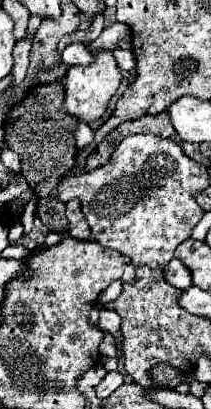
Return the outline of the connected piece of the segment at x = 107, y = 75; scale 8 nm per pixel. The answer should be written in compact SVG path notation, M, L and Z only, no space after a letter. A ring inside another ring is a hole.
M98 50L94 52L96 60L88 66L70 66L70 70L64 76L64 88L66 88L66 96L64 96L64 110L74 116L78 122L94 122L98 118L102 118L106 114L108 102L110 98L116 94L122 74L120 68L112 56L110 50Z

